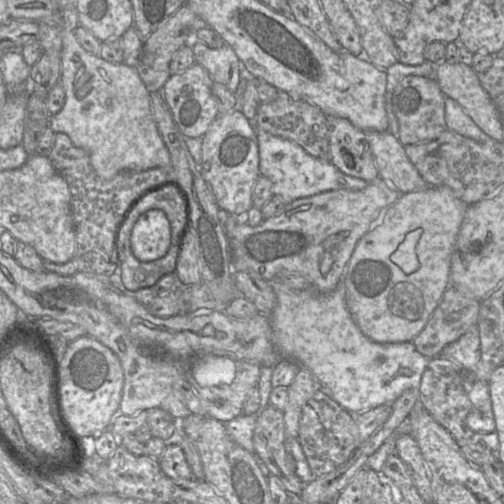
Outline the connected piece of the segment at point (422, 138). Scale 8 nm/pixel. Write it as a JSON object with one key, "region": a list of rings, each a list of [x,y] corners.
{"region":[[[407,75],[400,80],[392,95],[392,108],[399,126],[397,138],[403,146],[434,140],[447,129],[445,98],[433,77]]]}

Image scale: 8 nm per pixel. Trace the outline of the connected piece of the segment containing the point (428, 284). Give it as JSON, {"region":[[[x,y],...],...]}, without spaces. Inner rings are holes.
{"region":[[[445,186],[403,193],[390,205],[382,223],[358,241],[343,282],[347,307],[366,337],[377,343],[412,342],[424,329],[451,284],[451,257],[468,206]]]}

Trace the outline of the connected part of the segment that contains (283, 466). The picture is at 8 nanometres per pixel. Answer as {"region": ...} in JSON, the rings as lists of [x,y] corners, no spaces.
{"region":[[[268,405],[258,417],[253,433],[254,449],[288,492],[299,495],[304,483],[291,473],[286,463],[286,439],[283,412]]]}

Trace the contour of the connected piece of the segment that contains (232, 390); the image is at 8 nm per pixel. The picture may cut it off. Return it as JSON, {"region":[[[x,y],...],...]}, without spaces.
{"region":[[[233,359],[233,362],[236,374],[231,384],[202,385],[198,381],[200,376],[191,374],[191,368],[187,375],[207,415],[222,423],[243,414],[245,399],[253,387],[258,387],[260,379],[260,365],[238,359]]]}

